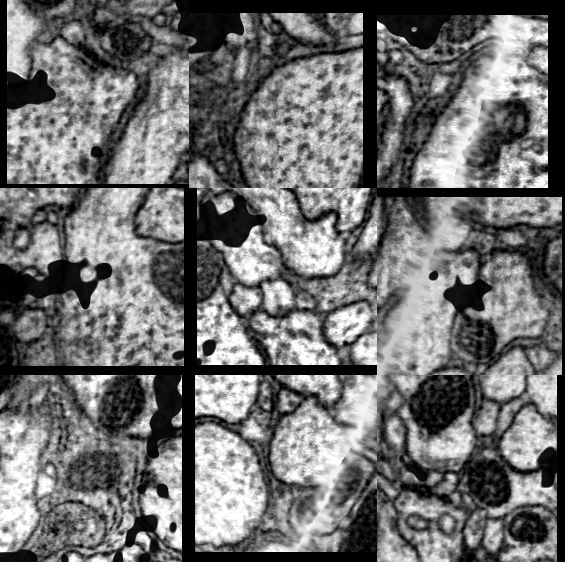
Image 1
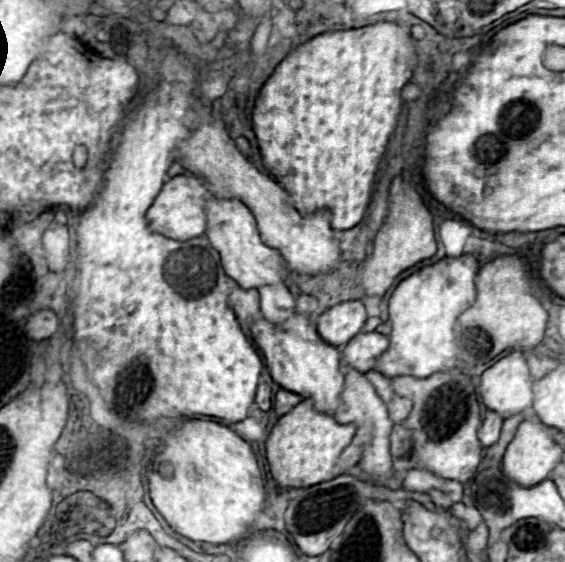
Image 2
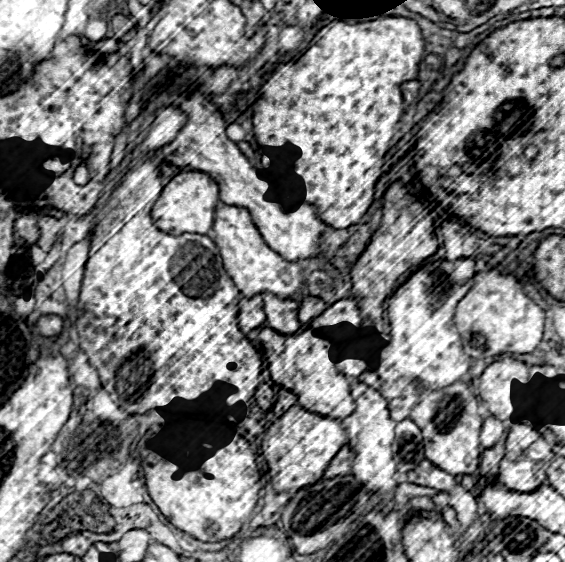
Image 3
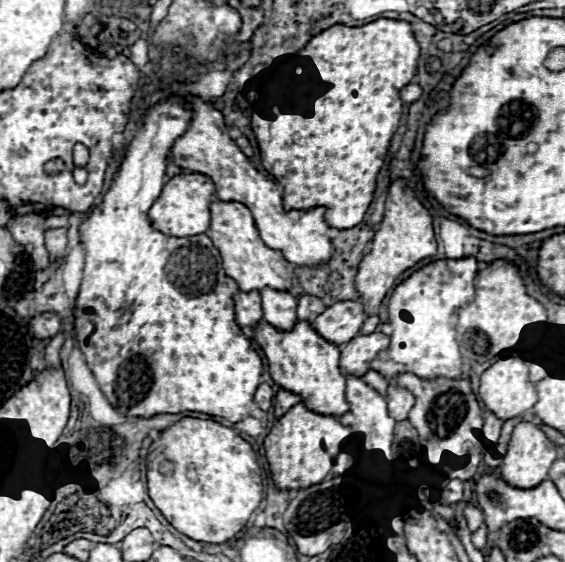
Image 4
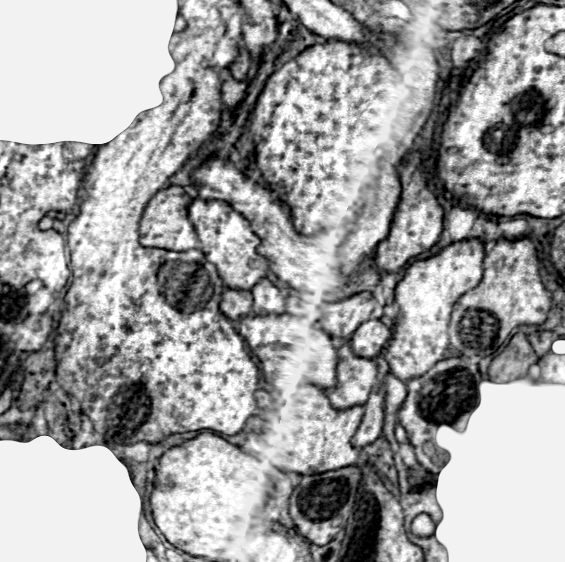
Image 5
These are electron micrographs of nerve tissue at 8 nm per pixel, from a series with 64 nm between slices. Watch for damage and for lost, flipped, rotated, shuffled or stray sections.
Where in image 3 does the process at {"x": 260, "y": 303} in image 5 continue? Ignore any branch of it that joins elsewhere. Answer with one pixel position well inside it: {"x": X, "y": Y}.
{"x": 282, "y": 315}

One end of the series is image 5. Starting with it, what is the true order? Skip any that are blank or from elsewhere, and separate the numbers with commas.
5, 1, 2, 4, 3

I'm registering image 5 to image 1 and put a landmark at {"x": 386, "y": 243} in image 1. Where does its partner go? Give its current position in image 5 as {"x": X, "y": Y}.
{"x": 397, "y": 214}

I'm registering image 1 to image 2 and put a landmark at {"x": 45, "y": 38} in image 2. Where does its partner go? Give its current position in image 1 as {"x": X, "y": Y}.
{"x": 47, "y": 44}

